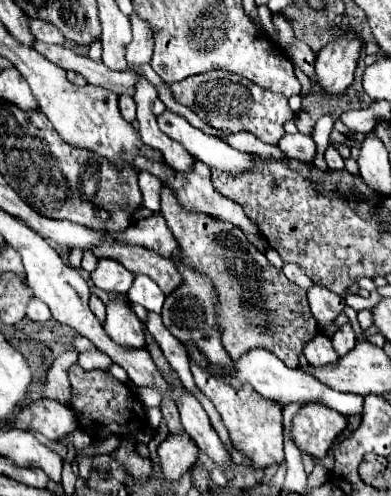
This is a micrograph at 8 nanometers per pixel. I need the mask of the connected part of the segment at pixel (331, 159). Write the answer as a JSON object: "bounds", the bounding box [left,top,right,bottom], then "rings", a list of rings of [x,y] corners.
{"bounds":[325,146,343,170],"rings":[[[333,146],[327,148],[325,160],[327,160],[327,166],[329,166],[329,168],[333,168],[333,170],[343,170],[343,158],[341,158],[341,154],[339,154]]]}

